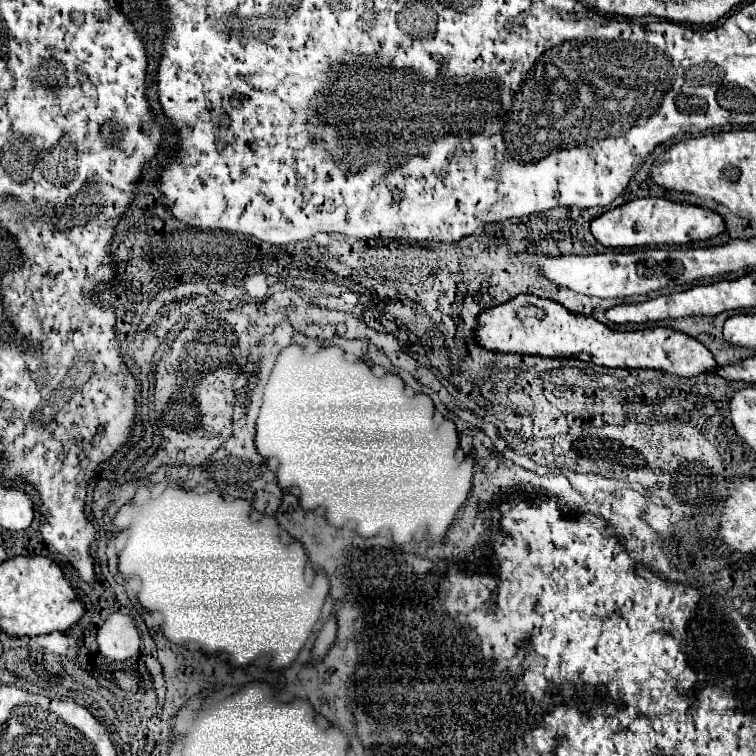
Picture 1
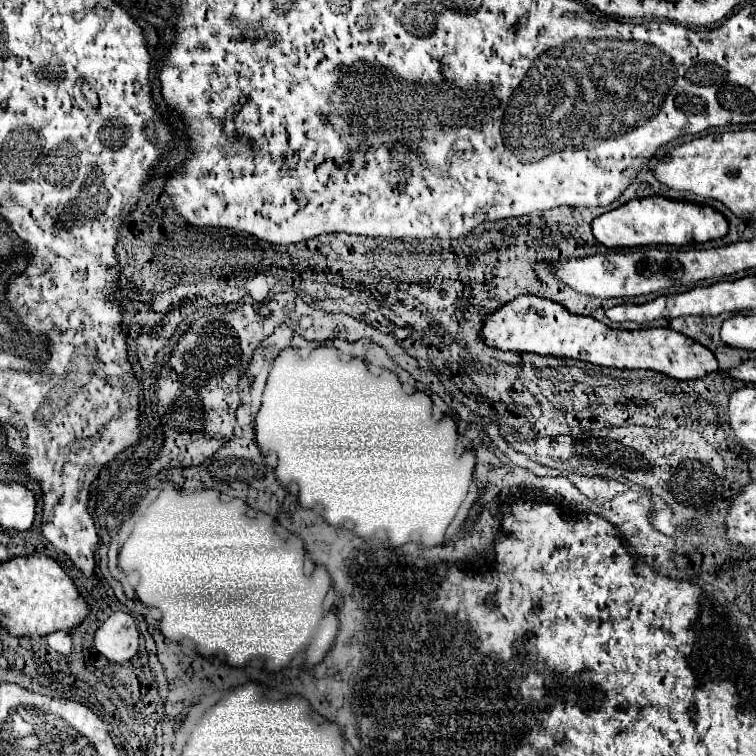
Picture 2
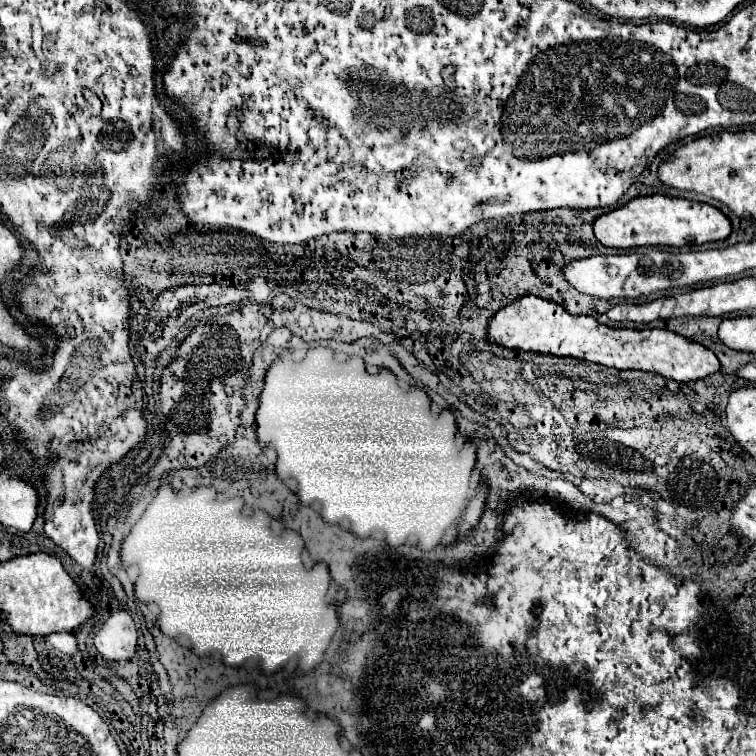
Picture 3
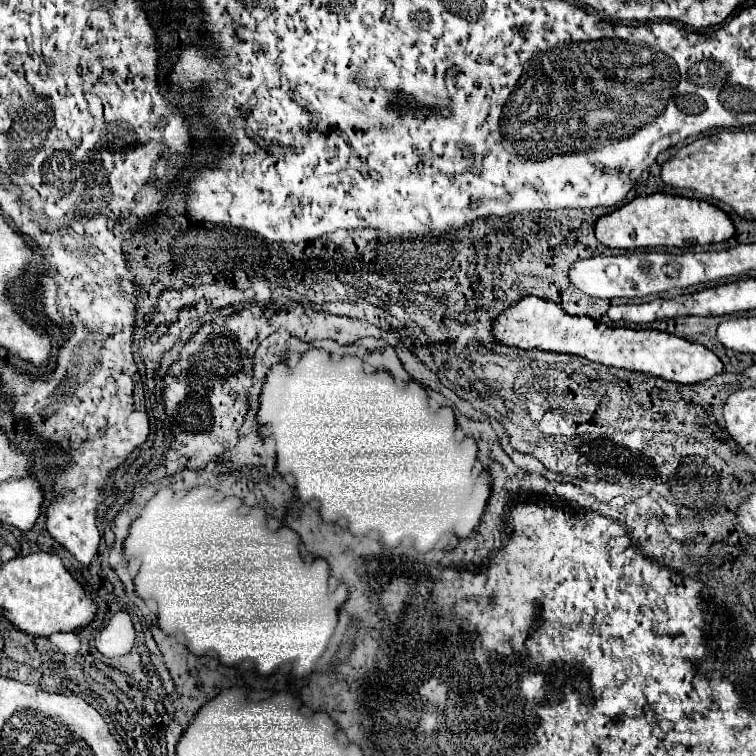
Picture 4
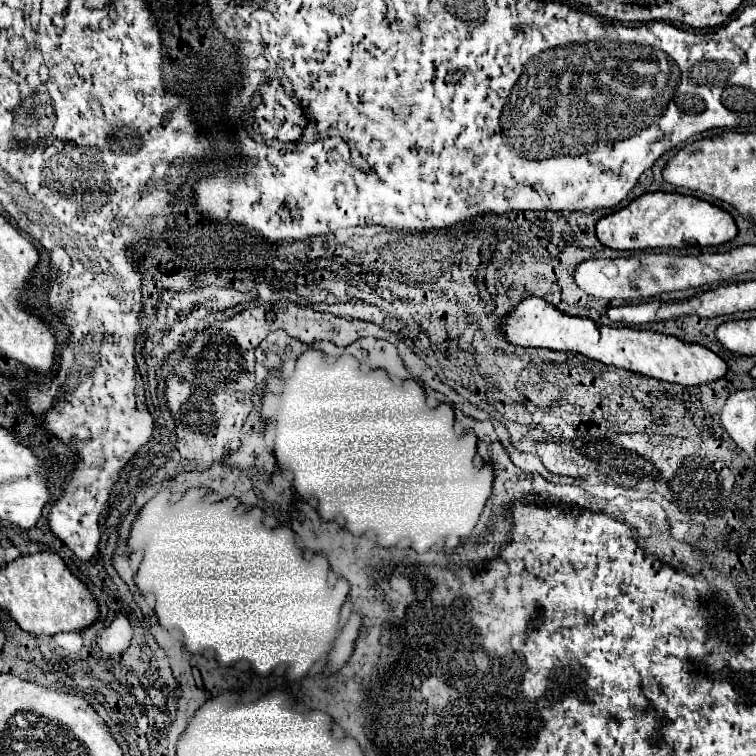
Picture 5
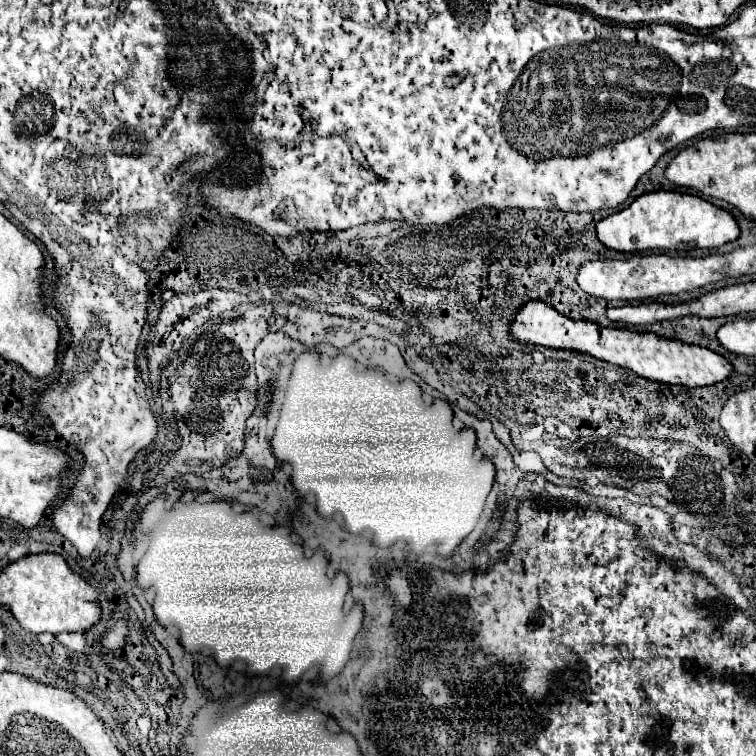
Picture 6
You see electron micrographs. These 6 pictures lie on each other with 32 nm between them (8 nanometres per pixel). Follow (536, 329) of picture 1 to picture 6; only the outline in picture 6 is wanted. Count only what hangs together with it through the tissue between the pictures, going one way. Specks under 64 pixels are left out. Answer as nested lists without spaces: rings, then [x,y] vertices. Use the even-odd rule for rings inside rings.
[[[530,300],[520,308],[514,322],[510,324],[510,332],[522,344],[586,352],[594,358],[606,360],[606,362],[622,366],[622,368],[630,368],[638,376],[654,380],[654,382],[662,382],[662,384],[680,384],[680,386],[688,386],[688,388],[702,388],[702,386],[712,386],[712,384],[724,382],[726,378],[730,378],[734,374],[734,366],[726,358],[722,358],[720,354],[716,354],[708,348],[680,344],[678,340],[660,338],[656,334],[638,334],[638,332],[630,332],[630,330],[604,328],[604,326],[598,326],[588,320],[570,320],[540,300]]]

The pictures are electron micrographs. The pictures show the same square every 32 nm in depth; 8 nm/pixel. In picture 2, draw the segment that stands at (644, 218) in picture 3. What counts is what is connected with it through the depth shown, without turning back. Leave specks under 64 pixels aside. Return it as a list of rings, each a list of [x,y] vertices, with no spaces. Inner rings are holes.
[[[664,196],[650,198],[634,198],[628,204],[610,210],[592,222],[594,238],[608,248],[638,248],[638,246],[686,246],[686,244],[702,244],[708,240],[724,238],[728,234],[728,220],[714,208],[670,200]]]

